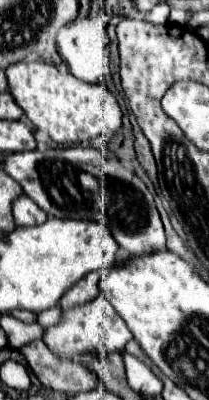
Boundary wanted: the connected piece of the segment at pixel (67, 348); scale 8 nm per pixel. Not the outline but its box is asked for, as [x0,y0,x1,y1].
[43,296,133,360]

